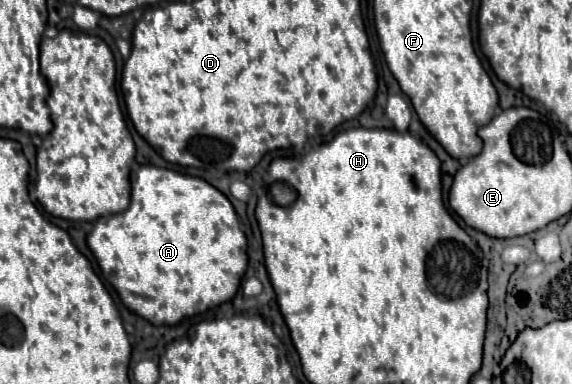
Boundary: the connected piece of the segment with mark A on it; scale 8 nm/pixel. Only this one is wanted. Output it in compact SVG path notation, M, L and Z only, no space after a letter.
M153 165L141 167L131 181L129 209L95 221L87 247L95 255L107 283L115 287L123 305L153 325L179 325L209 307L229 301L247 269L247 239L229 199L207 181Z

